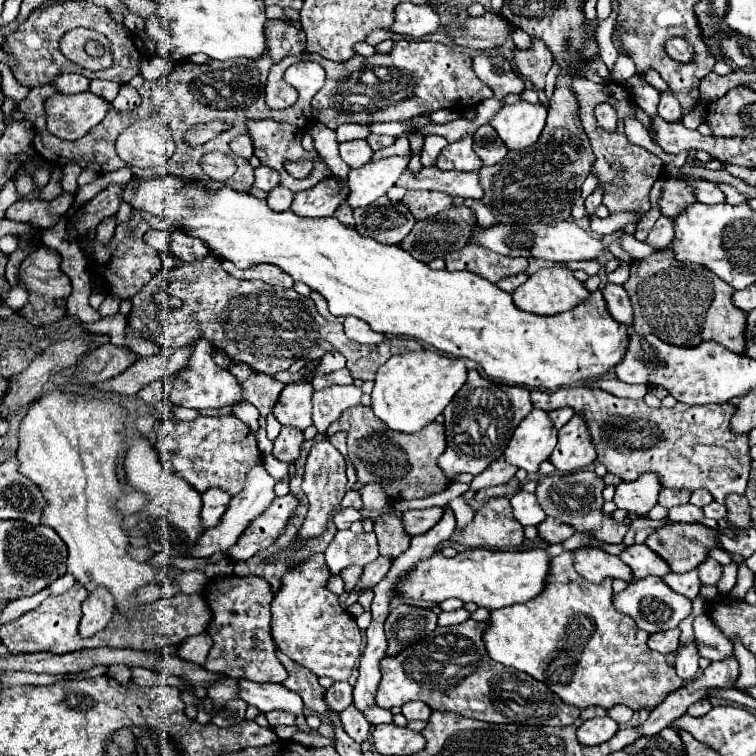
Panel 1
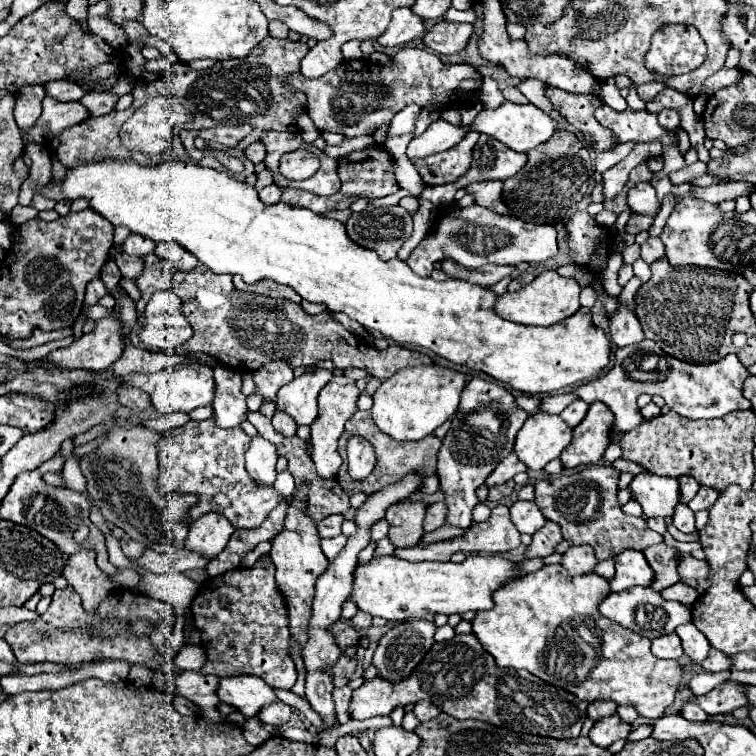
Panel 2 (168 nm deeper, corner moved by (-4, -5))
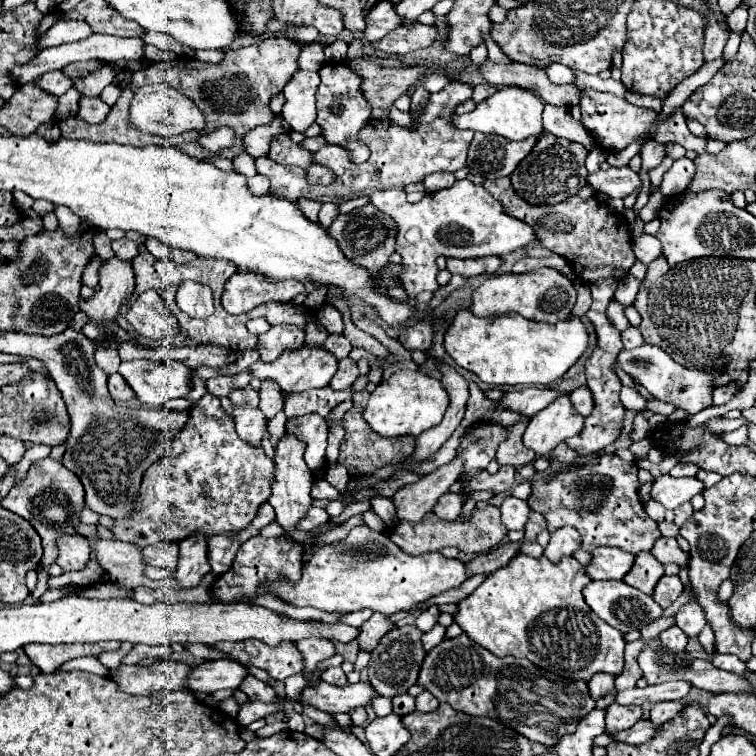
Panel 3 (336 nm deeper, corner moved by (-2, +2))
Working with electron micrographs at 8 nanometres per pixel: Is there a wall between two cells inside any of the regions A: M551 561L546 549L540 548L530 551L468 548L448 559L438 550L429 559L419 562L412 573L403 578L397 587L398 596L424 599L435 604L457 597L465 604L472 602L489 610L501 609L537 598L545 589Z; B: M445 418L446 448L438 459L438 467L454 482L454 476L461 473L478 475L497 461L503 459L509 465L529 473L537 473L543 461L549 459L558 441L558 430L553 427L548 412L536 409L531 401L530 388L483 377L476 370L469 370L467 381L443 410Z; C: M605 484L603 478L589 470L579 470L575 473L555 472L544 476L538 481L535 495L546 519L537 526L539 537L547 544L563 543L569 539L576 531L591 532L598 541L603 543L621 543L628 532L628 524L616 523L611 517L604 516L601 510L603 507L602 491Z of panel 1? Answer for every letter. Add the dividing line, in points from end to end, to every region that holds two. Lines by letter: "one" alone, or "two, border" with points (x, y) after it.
A: one
B: two, border (534, 408), (514, 429), (502, 453), (502, 458)
C: two, border (546, 516), (552, 516), (567, 525), (571, 525), (576, 530)

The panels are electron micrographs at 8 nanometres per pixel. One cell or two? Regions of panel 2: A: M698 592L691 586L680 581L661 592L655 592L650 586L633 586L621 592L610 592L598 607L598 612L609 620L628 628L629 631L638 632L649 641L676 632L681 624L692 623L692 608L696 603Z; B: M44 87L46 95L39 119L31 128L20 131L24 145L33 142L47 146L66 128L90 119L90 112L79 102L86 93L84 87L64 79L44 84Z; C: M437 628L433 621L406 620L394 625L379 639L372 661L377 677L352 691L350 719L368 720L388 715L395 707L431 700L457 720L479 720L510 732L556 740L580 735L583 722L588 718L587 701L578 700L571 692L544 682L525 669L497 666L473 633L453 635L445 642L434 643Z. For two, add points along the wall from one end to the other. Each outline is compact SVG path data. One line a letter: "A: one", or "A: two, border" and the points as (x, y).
A: two, border (660, 592), (665, 599), (689, 605)
B: two, border (45, 95), (49, 95), (58, 101), (78, 101)
C: two, border (433, 642), (418, 664), (403, 679), (391, 682), (377, 677)

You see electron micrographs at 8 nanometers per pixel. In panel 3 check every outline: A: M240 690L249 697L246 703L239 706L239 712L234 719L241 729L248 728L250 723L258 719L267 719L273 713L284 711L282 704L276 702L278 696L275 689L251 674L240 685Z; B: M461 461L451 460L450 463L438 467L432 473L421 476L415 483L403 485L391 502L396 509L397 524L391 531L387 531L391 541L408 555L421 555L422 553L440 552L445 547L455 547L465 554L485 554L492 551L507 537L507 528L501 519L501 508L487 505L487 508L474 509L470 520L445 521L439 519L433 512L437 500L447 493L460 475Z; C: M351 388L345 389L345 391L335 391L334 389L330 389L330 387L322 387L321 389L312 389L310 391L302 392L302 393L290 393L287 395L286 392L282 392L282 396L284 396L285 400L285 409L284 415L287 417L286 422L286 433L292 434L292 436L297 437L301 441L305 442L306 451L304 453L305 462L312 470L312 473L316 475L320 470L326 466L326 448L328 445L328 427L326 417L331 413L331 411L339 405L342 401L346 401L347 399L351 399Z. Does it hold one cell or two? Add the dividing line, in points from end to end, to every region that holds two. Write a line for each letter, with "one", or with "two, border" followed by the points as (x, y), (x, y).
A: two, border (248, 701), (262, 702), (276, 702)
B: two, border (431, 513), (429, 512), (413, 523), (407, 521), (398, 522)
C: two, border (287, 418), (309, 411), (317, 412), (324, 418)

